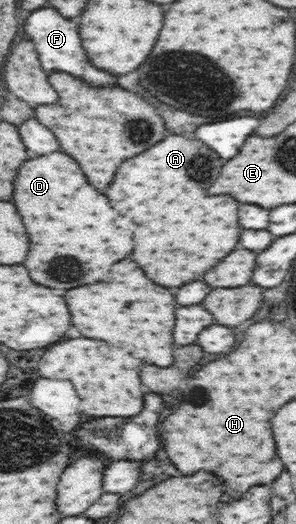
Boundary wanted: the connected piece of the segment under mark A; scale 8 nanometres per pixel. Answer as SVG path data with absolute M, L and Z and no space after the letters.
M175 134L119 166L105 196L111 200L111 208L115 208L121 218L127 218L129 226L145 226L145 236L151 230L149 238L153 236L155 244L147 246L145 240L149 238L139 240L137 236L131 258L155 284L177 288L201 280L203 272L219 264L219 260L235 248L241 234L237 224L239 202L227 196L205 194L223 164L225 160L215 156L203 142Z

